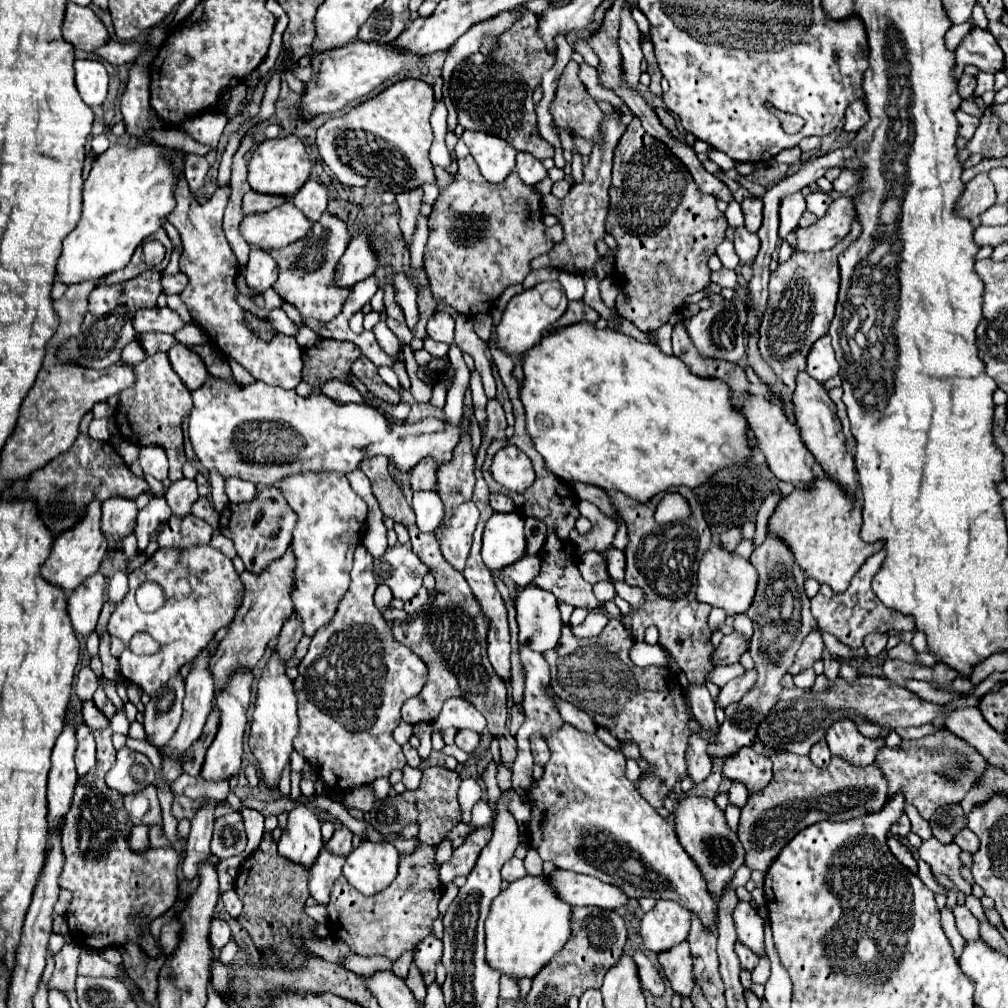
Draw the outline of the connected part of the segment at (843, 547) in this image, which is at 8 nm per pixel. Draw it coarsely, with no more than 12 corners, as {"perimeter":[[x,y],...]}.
{"perimeter":[[824,474],[778,502],[768,536],[806,578],[844,592],[880,544],[860,500]]}

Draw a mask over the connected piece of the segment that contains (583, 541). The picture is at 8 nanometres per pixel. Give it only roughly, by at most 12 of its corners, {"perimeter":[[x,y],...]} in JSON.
{"perimeter":[[590,502],[578,510],[592,522],[588,534],[572,544],[576,556],[604,552],[612,546],[616,520],[600,514]]}

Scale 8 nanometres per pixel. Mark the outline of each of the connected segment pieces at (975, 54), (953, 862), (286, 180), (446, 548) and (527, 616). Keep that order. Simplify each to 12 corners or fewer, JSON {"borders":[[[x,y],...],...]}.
{"borders":[[[978,26],[956,48],[957,81],[967,64],[990,74],[1004,70],[1004,52]],[[924,840],[918,858],[948,876],[966,896],[972,886],[960,876],[960,848]],[[298,136],[264,140],[248,162],[260,194],[294,196],[310,178]],[[470,500],[434,532],[442,556],[460,572],[478,524]],[[526,586],[516,600],[520,644],[558,646],[564,622],[552,594]]]}

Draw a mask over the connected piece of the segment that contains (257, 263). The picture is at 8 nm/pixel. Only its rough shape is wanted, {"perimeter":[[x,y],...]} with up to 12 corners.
{"perimeter":[[252,250],[244,272],[250,296],[276,282],[276,262]]}

